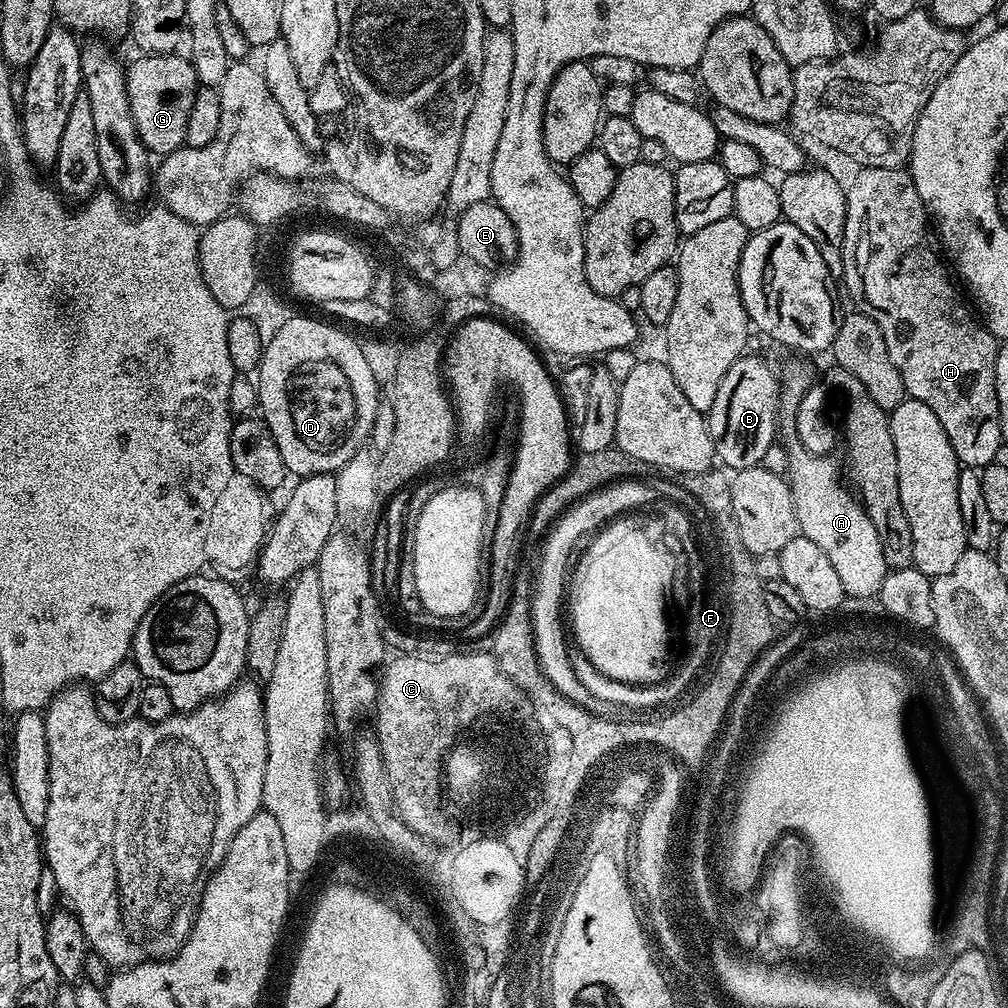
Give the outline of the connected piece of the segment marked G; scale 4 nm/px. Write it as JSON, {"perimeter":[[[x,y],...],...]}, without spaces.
{"perimeter":[[[140,54],[126,68],[130,113],[141,141],[153,157],[163,158],[185,147],[186,122],[198,87],[191,59],[184,54]]]}

